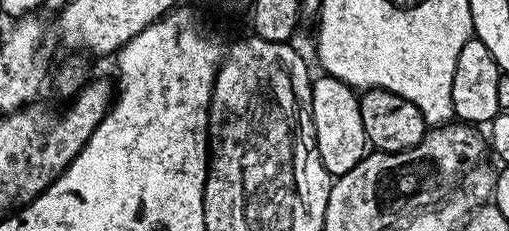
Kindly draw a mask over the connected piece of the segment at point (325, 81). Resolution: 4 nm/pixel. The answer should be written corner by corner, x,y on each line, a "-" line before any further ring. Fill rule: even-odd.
324,74
318,75
312,84
312,116
315,126
316,148
319,150
320,161
330,176
336,178
353,170
359,161
367,154
369,143
366,138
366,130
363,128
363,118
358,93
343,83
341,79

